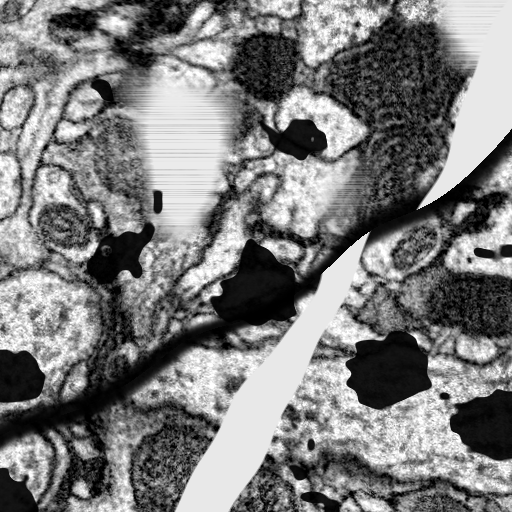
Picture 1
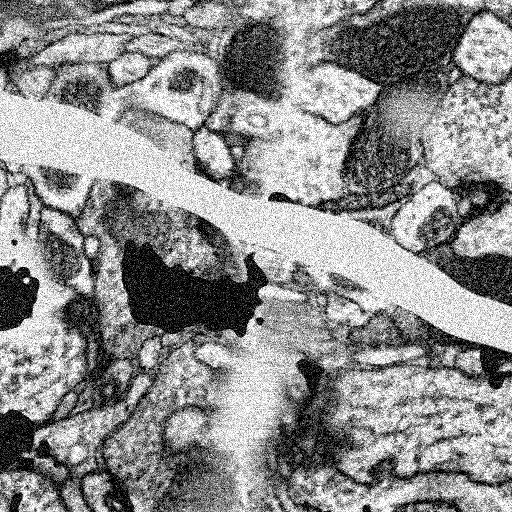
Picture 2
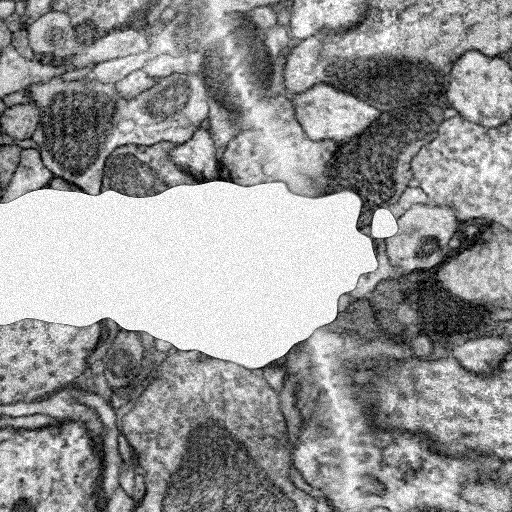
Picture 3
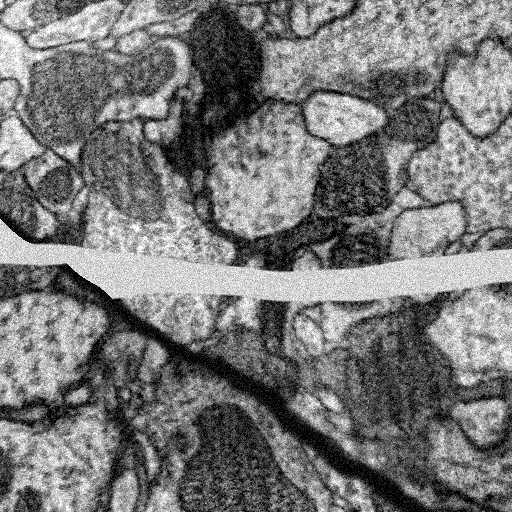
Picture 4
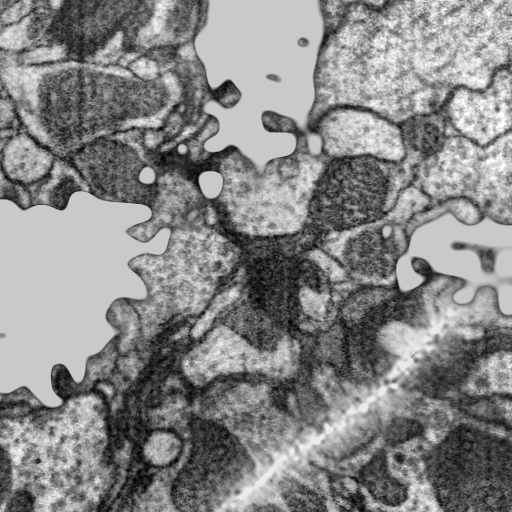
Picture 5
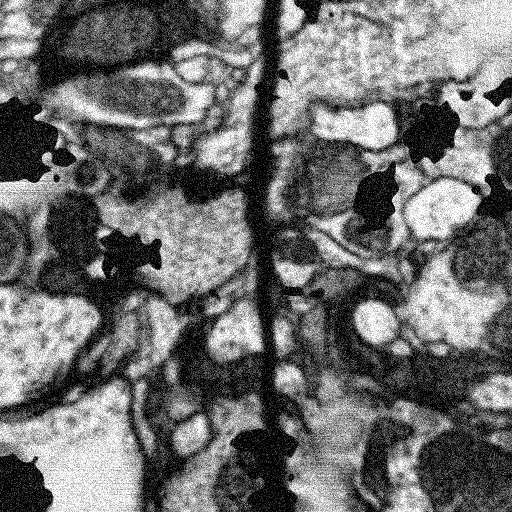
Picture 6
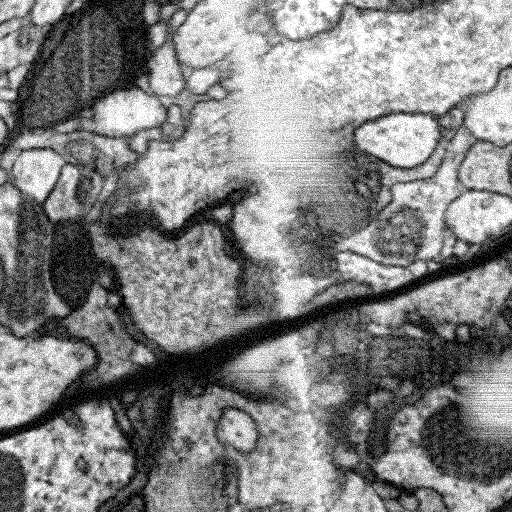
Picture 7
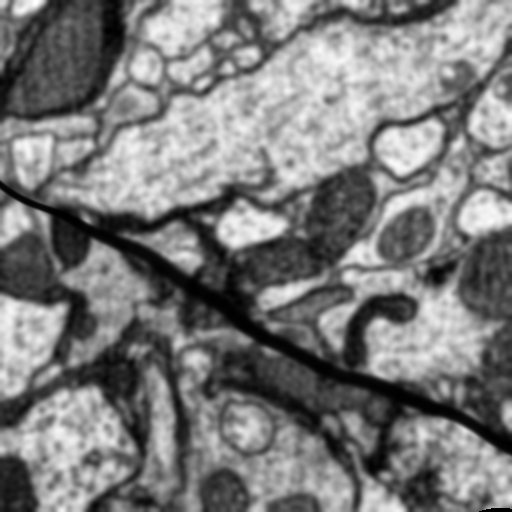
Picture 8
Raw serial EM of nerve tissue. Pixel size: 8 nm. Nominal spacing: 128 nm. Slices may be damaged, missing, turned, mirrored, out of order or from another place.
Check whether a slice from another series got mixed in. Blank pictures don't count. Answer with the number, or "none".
none

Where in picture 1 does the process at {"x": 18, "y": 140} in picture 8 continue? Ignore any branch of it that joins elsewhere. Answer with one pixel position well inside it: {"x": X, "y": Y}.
{"x": 6, "y": 180}

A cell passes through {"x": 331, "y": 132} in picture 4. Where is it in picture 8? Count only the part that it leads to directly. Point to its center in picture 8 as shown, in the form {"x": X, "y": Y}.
{"x": 403, "y": 150}

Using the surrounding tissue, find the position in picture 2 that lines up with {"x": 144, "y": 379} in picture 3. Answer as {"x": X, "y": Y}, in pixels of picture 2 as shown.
{"x": 129, "y": 402}

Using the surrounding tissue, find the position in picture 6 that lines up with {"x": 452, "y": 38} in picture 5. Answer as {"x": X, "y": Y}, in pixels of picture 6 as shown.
{"x": 438, "y": 27}

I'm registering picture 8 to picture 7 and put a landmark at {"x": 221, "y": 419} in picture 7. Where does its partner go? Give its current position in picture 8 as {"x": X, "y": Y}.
{"x": 232, "y": 420}

